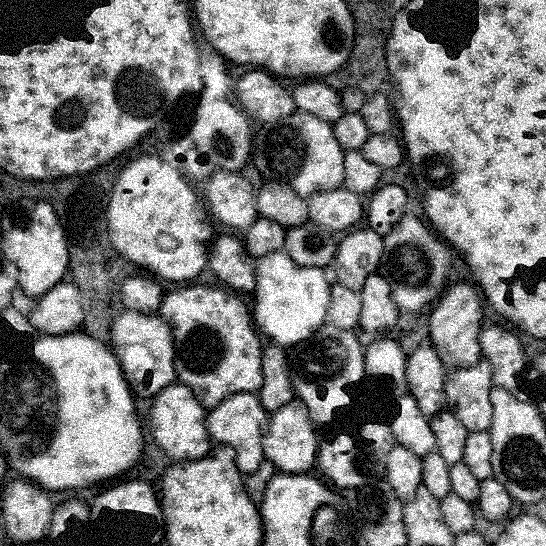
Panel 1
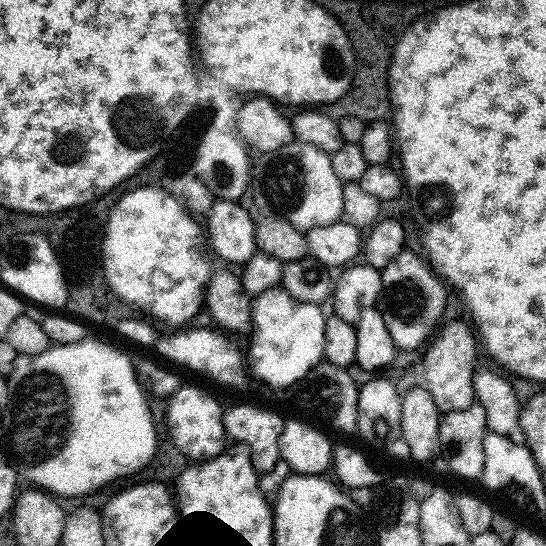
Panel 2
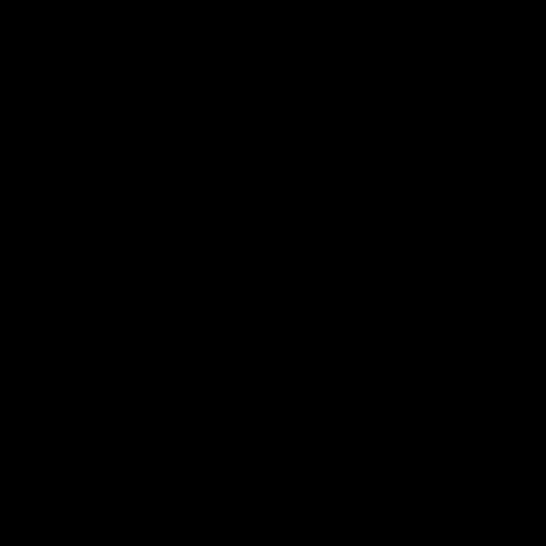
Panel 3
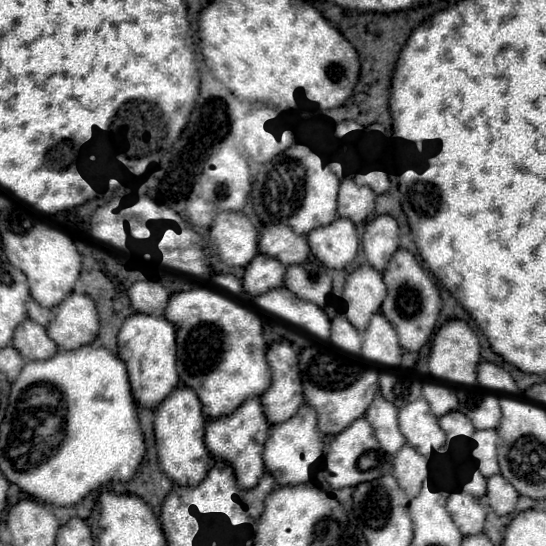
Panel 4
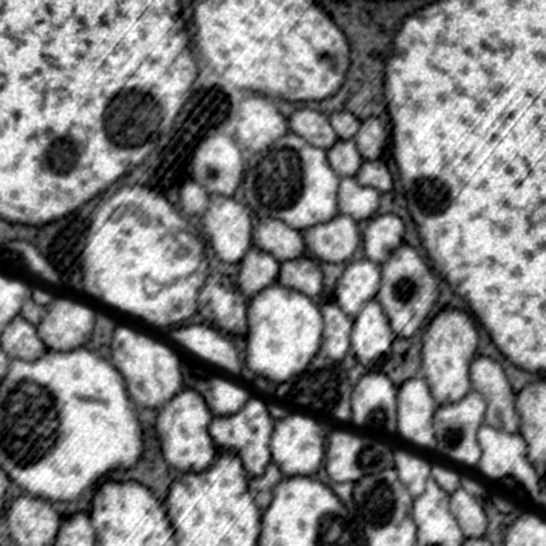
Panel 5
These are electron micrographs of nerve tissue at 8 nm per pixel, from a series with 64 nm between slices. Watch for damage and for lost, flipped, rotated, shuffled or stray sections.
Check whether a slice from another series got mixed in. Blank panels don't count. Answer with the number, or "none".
none

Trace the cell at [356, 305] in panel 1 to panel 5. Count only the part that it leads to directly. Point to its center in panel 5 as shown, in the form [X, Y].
[337, 328]

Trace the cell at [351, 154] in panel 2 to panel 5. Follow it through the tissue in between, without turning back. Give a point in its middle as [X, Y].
[343, 156]

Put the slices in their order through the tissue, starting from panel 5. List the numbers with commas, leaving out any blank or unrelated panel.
5, 4, 2, 1

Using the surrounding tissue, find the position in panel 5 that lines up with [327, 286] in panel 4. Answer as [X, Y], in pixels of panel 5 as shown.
[322, 278]

